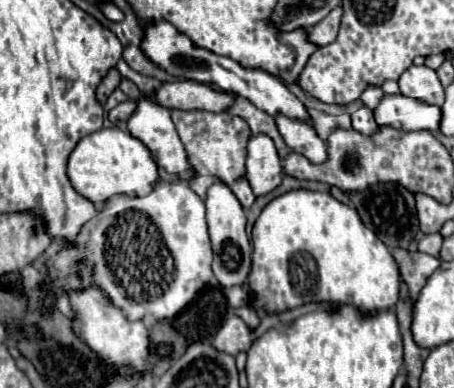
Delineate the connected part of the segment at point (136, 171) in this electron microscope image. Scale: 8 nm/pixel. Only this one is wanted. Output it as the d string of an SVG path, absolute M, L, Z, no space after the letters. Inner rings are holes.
M101 128L81 138L67 160L67 176L71 186L95 206L101 206L113 194L145 196L151 192L157 176L157 164L143 142L119 128Z

